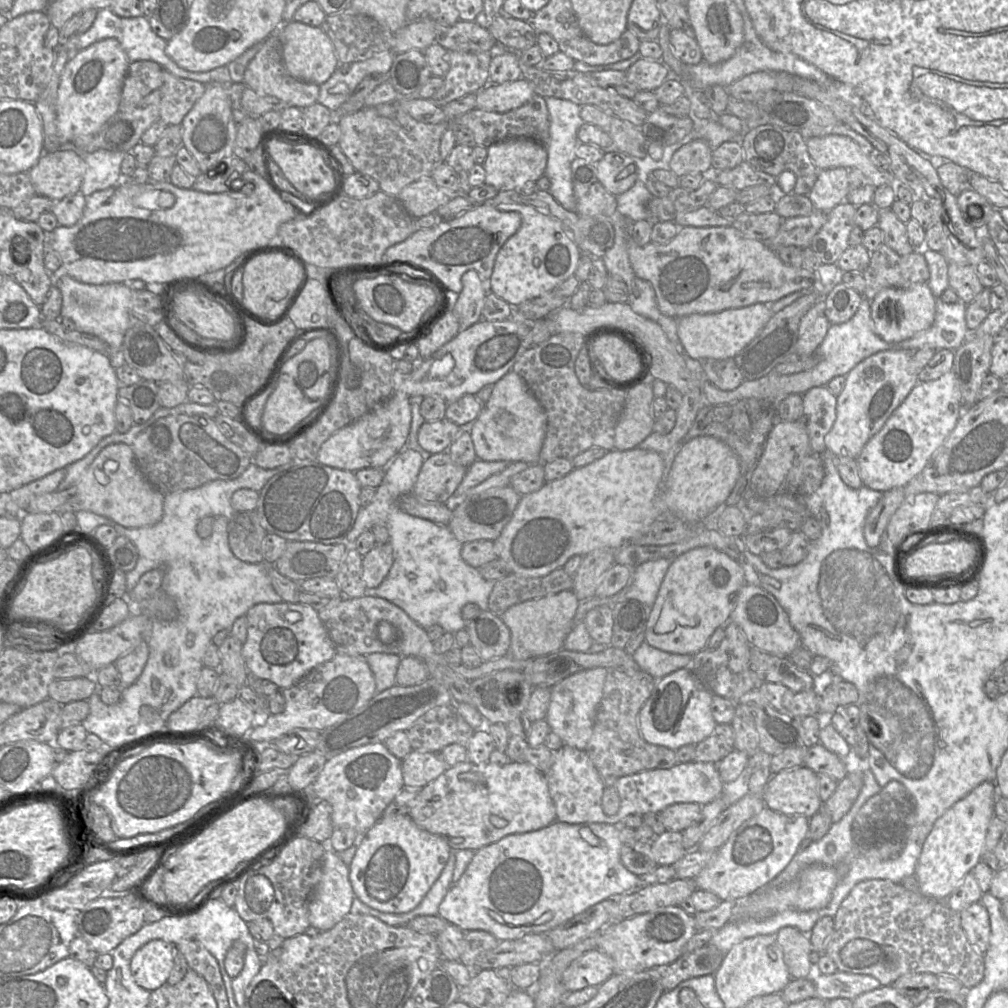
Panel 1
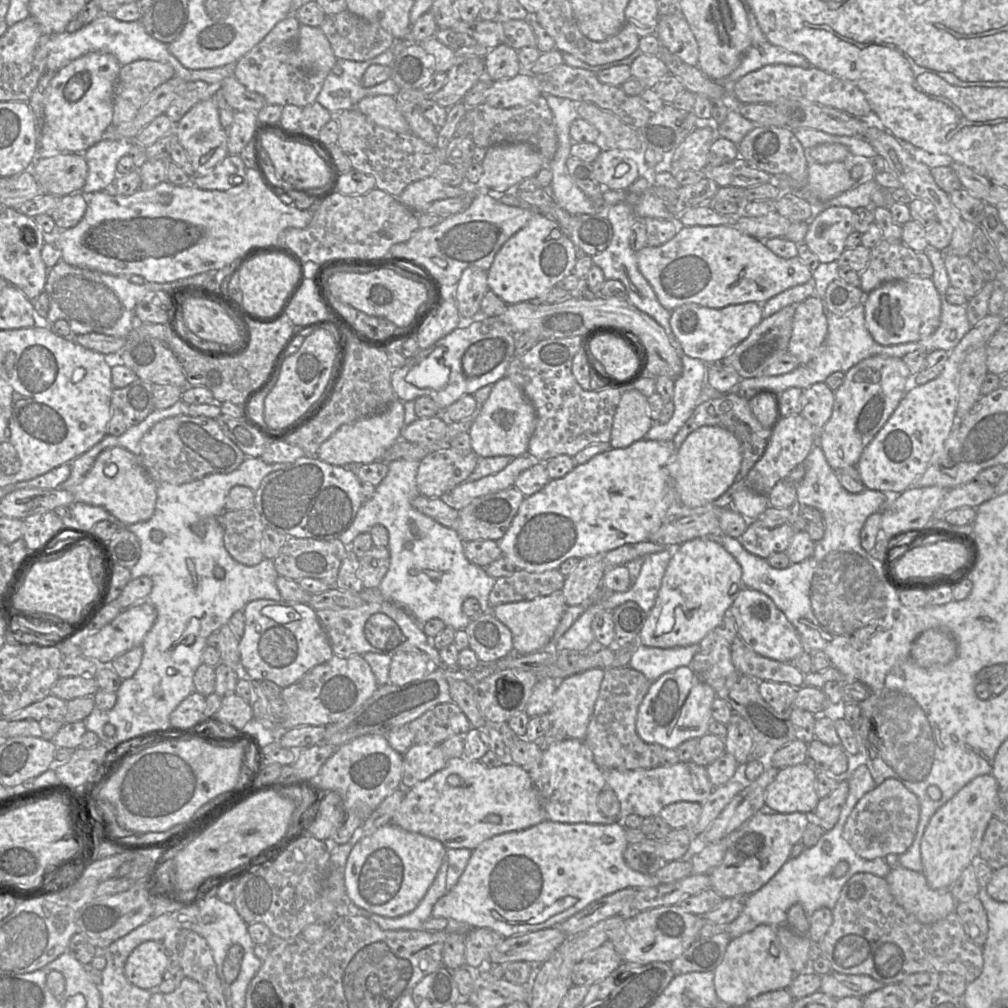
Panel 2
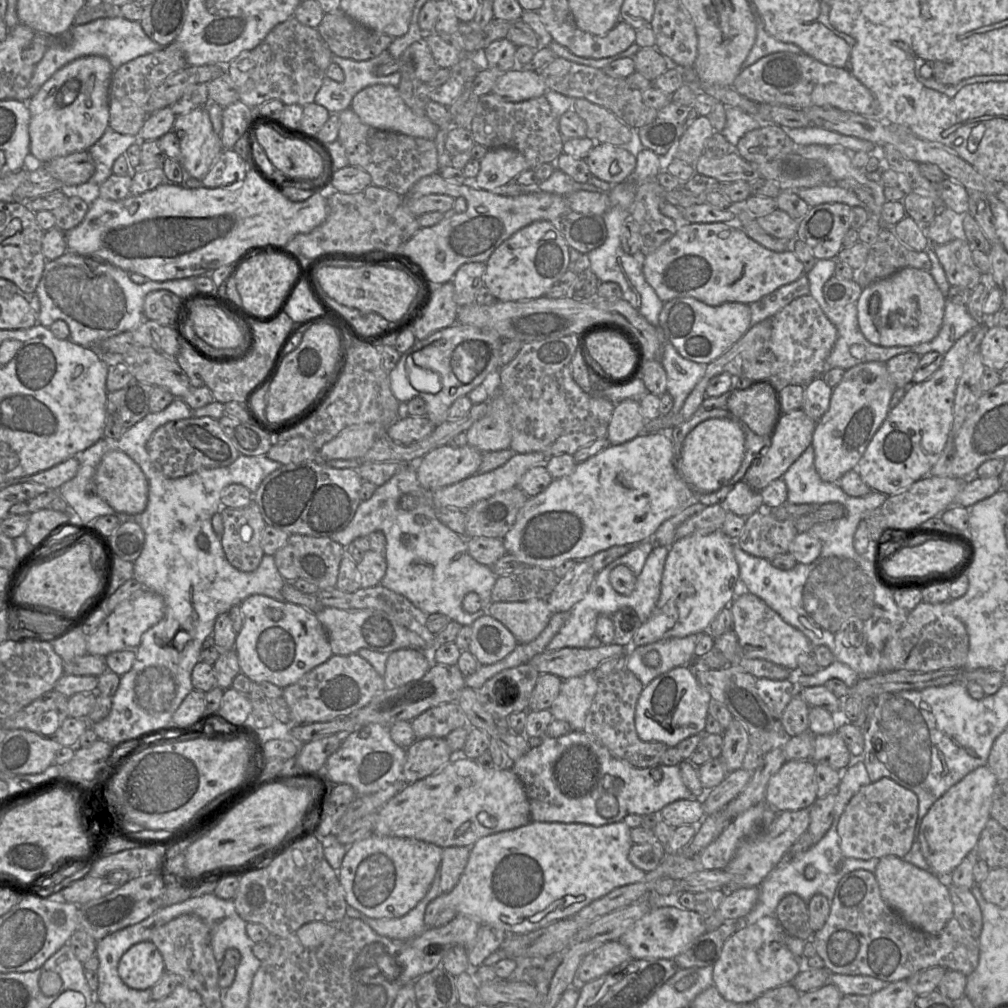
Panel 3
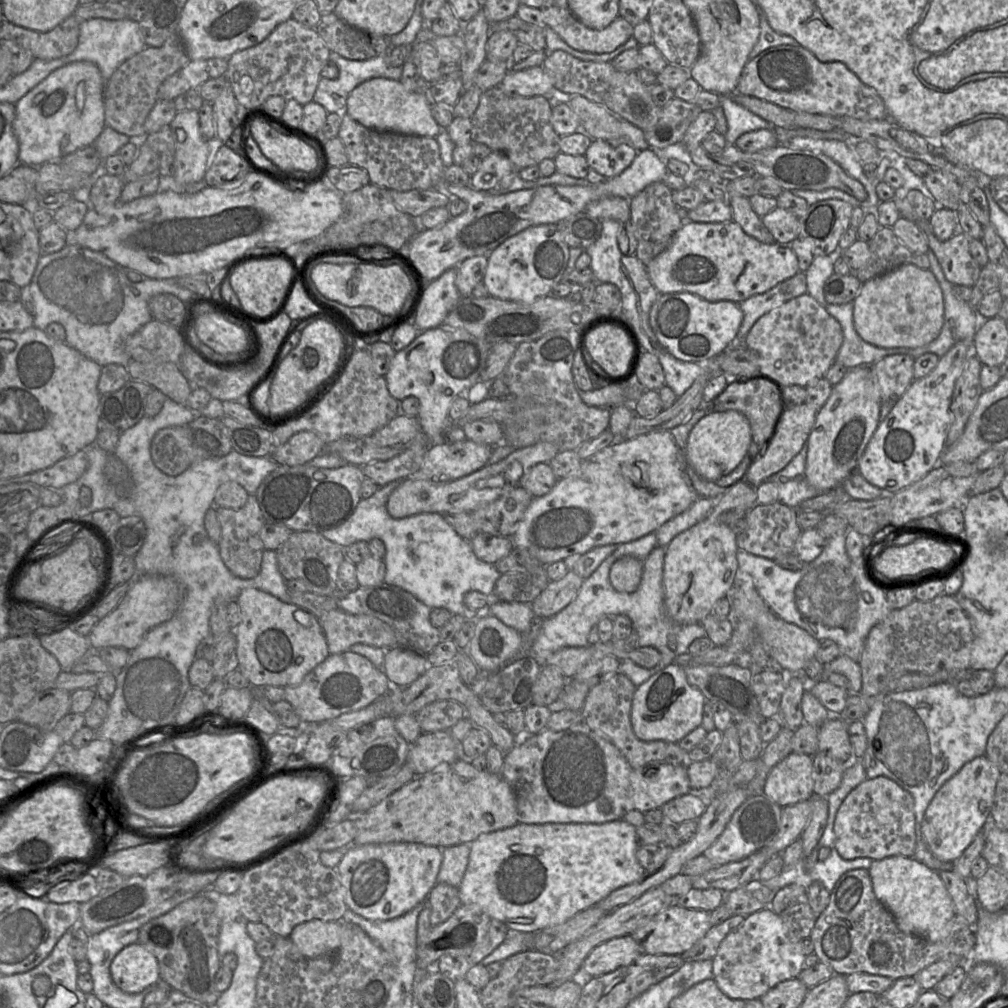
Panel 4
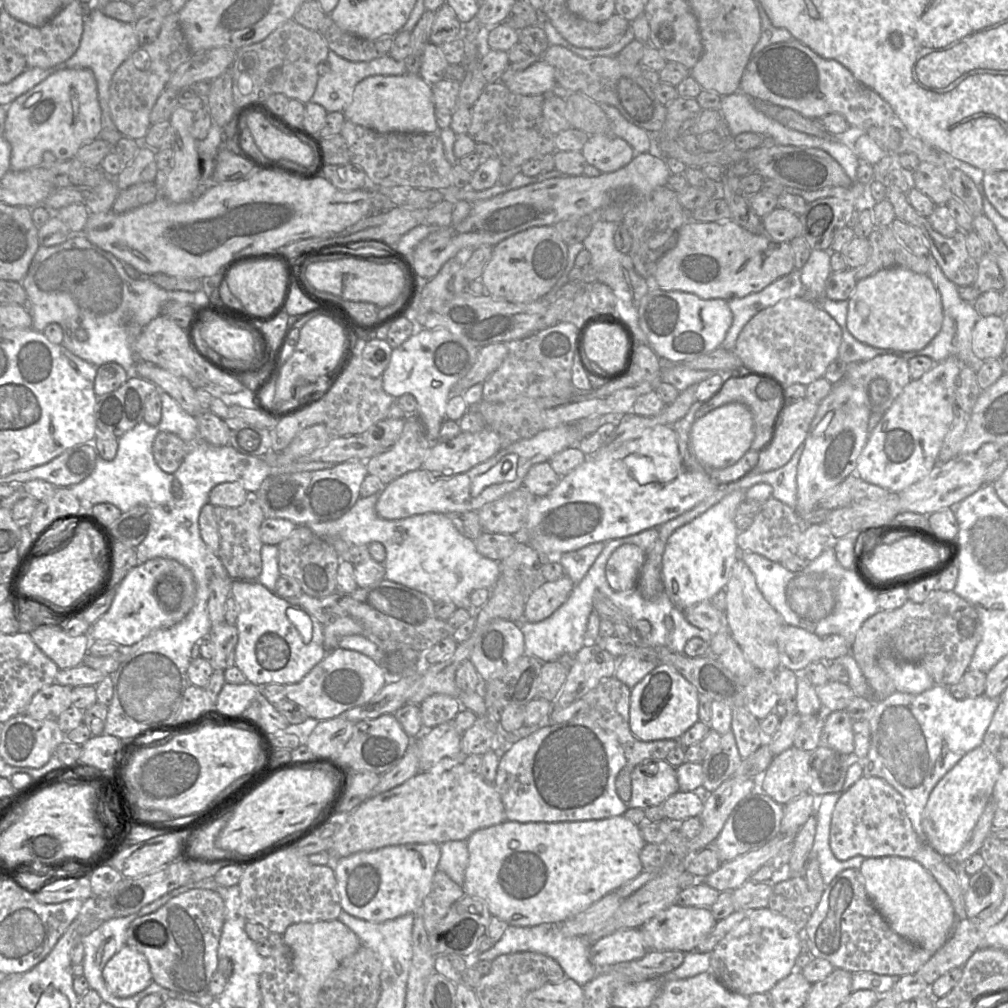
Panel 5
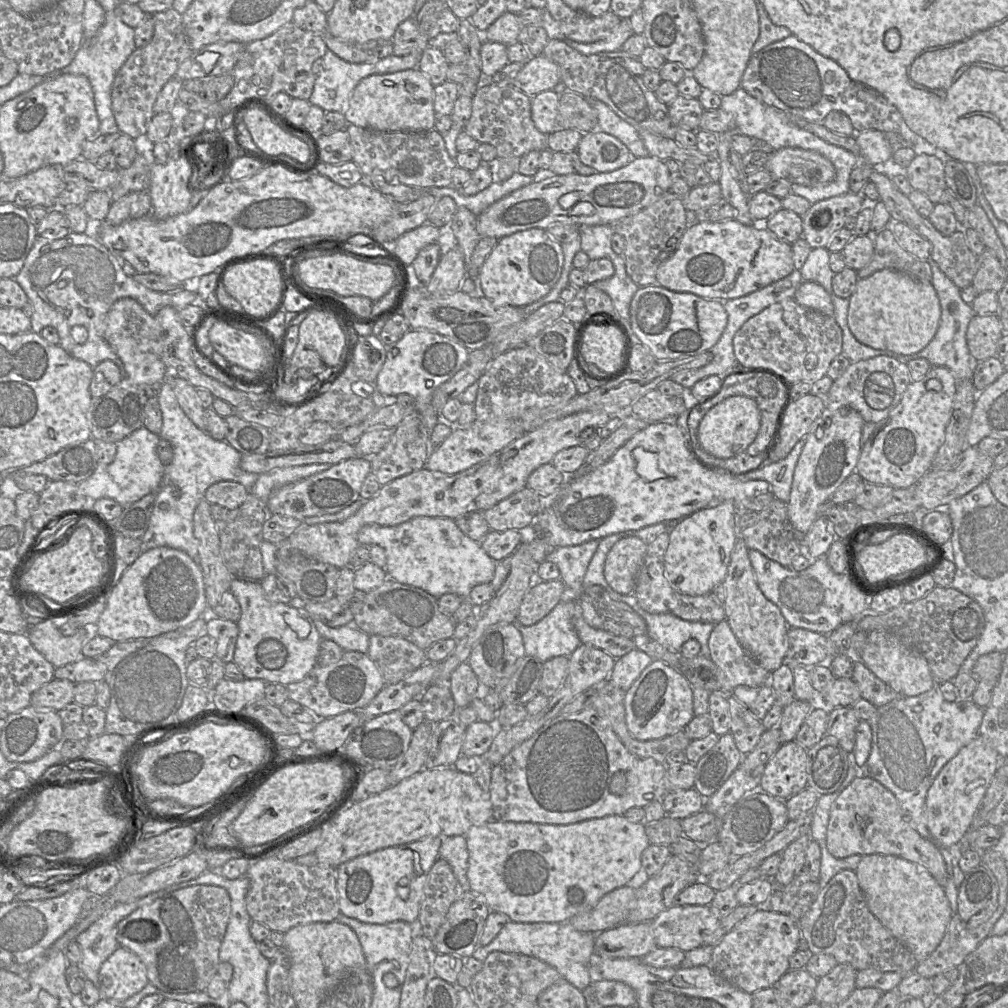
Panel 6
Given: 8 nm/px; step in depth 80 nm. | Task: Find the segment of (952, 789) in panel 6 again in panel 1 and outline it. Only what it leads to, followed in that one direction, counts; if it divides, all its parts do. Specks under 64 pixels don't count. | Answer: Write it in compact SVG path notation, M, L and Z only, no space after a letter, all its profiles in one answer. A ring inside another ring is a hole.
M985 781L937 819L923 844L914 874L923 896L946 901L964 877L981 861L997 797L995 783Z

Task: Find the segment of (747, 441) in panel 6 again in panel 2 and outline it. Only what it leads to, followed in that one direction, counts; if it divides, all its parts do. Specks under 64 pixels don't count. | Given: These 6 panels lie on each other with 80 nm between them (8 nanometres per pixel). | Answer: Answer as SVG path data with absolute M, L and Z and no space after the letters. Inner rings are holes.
M702 426L691 432L668 464L679 501L690 508L705 507L724 494L735 482L742 462L741 444L728 429Z

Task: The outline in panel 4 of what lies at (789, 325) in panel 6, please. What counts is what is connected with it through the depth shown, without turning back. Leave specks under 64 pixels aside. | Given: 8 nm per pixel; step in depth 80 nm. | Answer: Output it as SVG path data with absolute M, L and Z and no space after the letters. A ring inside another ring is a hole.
M805 293L760 317L745 336L744 346L758 354L761 373L775 378L783 387L807 387L824 378L842 342L839 322Z

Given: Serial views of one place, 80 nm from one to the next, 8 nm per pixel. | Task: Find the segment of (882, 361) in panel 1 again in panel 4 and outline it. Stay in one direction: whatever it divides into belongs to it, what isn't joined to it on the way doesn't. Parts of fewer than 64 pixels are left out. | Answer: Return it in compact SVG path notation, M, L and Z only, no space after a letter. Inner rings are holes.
M870 365L848 369L844 378L833 385L807 440L805 476L811 486L829 491L857 471L858 461L880 423L881 405L880 386Z

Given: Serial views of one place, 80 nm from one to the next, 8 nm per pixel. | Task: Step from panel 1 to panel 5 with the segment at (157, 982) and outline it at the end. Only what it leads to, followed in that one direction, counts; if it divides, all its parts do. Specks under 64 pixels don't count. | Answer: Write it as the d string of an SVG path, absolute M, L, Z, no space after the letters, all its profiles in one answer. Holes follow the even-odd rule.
M127 944L107 962L103 978L111 993L119 998L132 997L153 981L147 958Z

